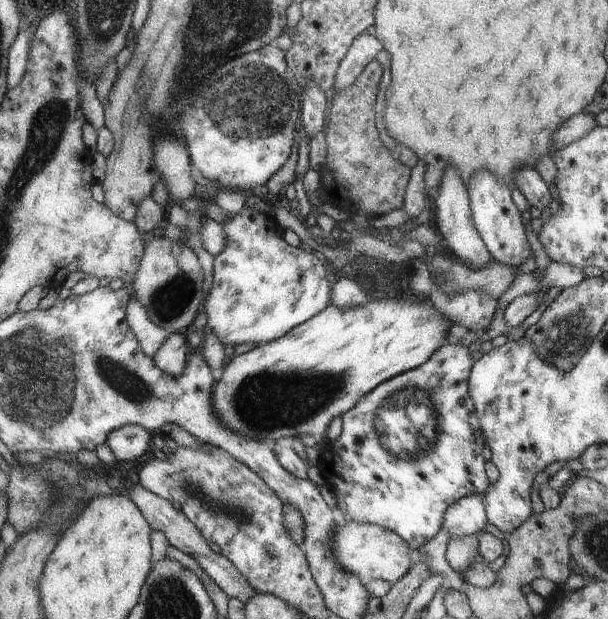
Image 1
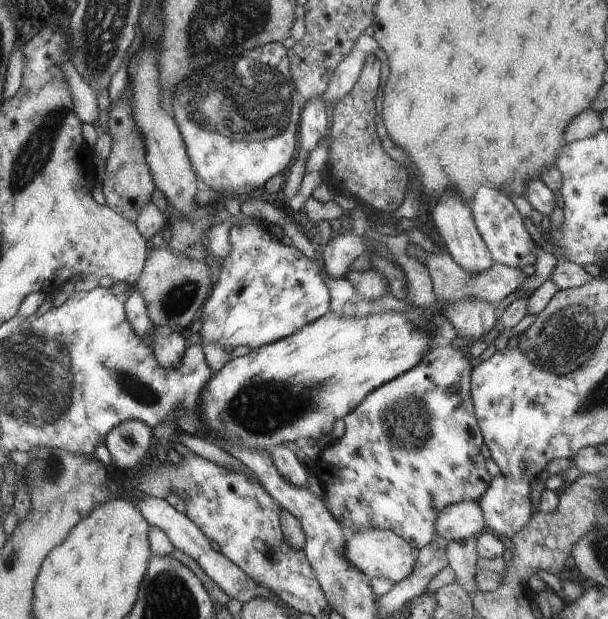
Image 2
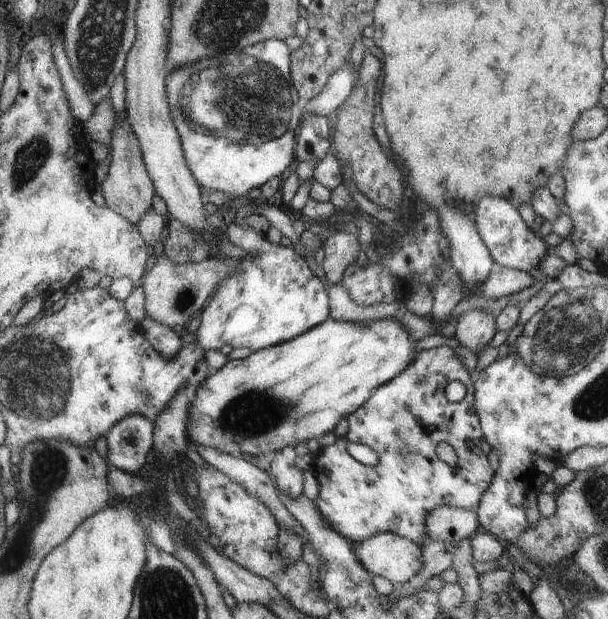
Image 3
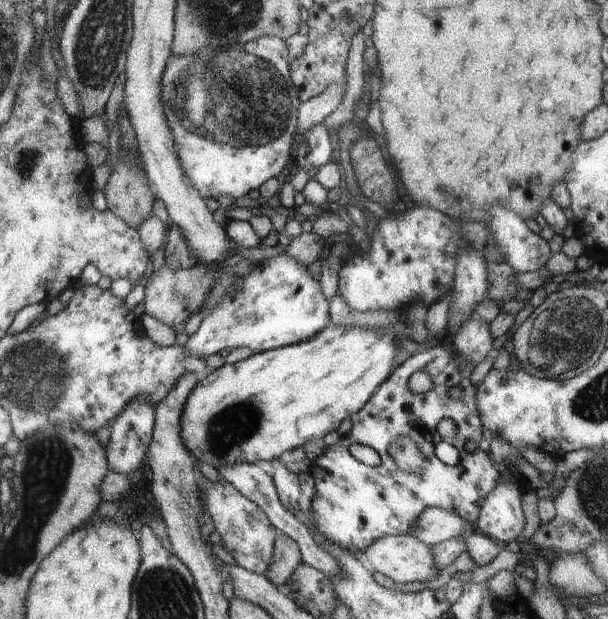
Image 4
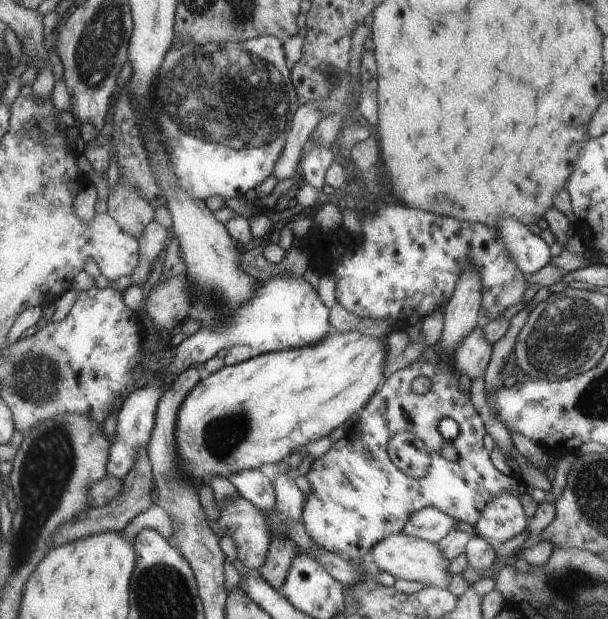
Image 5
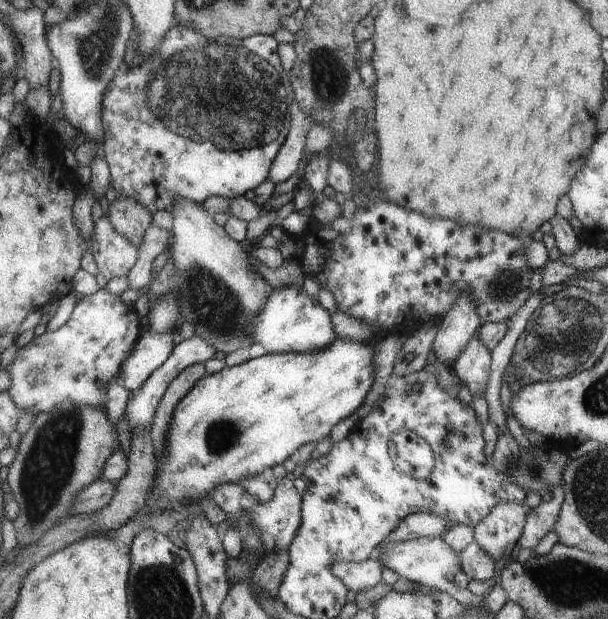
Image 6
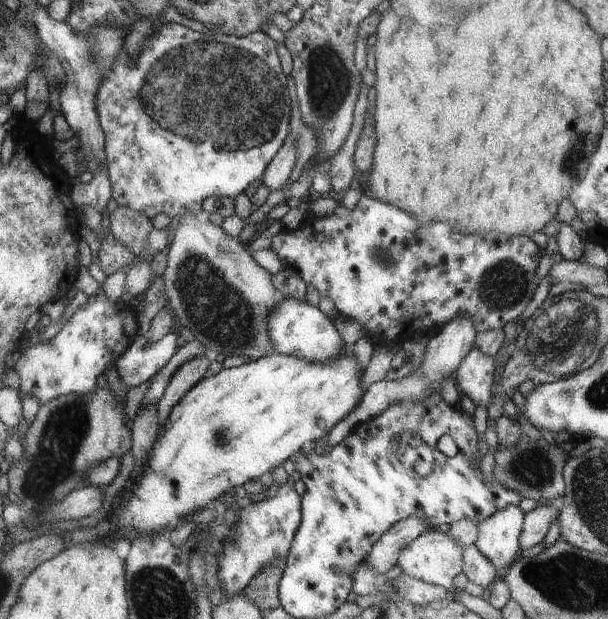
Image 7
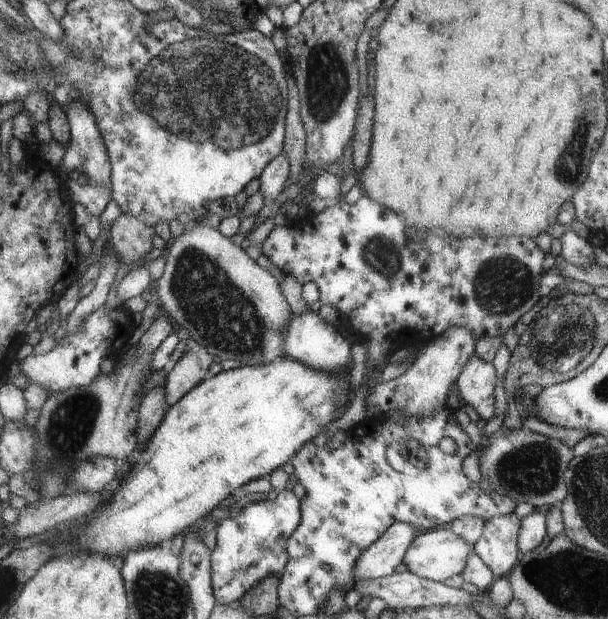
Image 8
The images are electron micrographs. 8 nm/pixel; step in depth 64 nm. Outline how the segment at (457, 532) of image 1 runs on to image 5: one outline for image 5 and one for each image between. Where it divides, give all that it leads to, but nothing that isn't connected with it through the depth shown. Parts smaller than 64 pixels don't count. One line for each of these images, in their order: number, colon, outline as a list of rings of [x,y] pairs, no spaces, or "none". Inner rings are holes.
2: [[[459,502],[443,508],[435,520],[435,534],[447,542],[479,536],[485,530],[485,518],[479,502]]]
3: [[[443,506],[443,508],[435,508],[427,514],[427,520],[425,520],[425,530],[427,530],[427,540],[423,542],[423,546],[427,542],[447,542],[447,544],[457,544],[459,540],[463,538],[471,538],[473,534],[477,534],[481,530],[481,524],[477,520],[477,512],[473,510],[465,510],[465,508],[449,508],[449,506]]]
4: [[[425,508],[415,522],[415,530],[411,532],[411,536],[427,546],[433,546],[449,538],[467,536],[473,530],[475,526],[455,512],[447,512],[443,508]]]
5: [[[423,508],[405,522],[399,534],[437,544],[443,536],[447,536],[455,528],[461,528],[461,524],[455,518],[443,514],[437,508]]]

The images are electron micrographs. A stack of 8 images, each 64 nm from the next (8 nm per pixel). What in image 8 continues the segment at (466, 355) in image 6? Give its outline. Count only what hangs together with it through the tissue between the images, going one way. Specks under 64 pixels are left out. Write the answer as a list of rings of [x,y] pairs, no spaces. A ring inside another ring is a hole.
[[[473,352],[473,356],[469,356],[469,364],[465,364],[465,370],[461,376],[457,376],[457,384],[453,388],[465,404],[473,406],[483,422],[493,416],[495,368],[489,360],[483,360]]]

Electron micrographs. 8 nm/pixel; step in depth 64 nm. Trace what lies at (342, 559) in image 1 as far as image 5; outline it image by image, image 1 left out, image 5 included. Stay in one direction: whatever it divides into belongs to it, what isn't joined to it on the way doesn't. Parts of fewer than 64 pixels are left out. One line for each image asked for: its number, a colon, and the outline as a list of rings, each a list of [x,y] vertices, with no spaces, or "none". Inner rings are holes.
2: [[[355,528],[353,532],[349,532],[347,544],[345,544],[345,556],[347,556],[347,560],[351,564],[357,566],[357,570],[367,580],[371,580],[371,578],[387,578],[391,584],[397,584],[397,582],[405,580],[413,572],[413,568],[417,564],[417,558],[413,558],[407,540],[403,540],[401,536],[397,536],[391,530],[379,530],[379,528],[361,530],[361,532],[357,532],[357,528]]]
3: [[[375,534],[353,548],[363,568],[387,578],[393,586],[405,584],[423,568],[423,546],[397,534]]]
4: [[[381,536],[377,540],[373,540],[373,544],[369,544],[365,550],[361,550],[367,558],[367,562],[371,564],[371,568],[383,576],[387,576],[389,580],[393,580],[397,586],[401,584],[411,584],[411,582],[425,582],[429,578],[433,578],[437,574],[437,568],[433,564],[433,554],[431,548],[427,544],[423,544],[421,540],[417,540],[415,536]]]
5: [[[395,534],[395,536],[387,536],[379,544],[373,544],[369,554],[373,558],[373,564],[377,564],[379,570],[391,574],[395,578],[395,582],[409,580],[409,582],[423,582],[429,588],[443,588],[443,590],[449,588],[451,574],[447,574],[447,570],[445,570],[449,566],[449,560],[445,560],[441,556],[441,548],[433,542],[411,538],[405,534]]]

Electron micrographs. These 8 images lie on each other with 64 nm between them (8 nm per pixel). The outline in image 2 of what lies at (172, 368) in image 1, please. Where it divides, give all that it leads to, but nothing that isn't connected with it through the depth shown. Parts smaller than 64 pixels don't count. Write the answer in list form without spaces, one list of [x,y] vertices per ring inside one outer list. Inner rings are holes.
[[[159,326],[153,332],[153,354],[159,360],[159,366],[163,368],[181,368],[181,362],[185,362],[185,354],[189,352],[189,340],[187,332],[177,332],[169,326]]]

